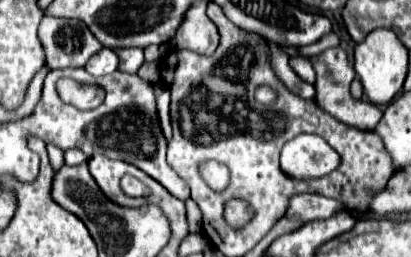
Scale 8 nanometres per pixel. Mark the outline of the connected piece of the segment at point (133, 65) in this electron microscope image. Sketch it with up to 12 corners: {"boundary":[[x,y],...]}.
{"boundary":[[142,48],[118,50],[118,70],[136,74],[144,62]]}

